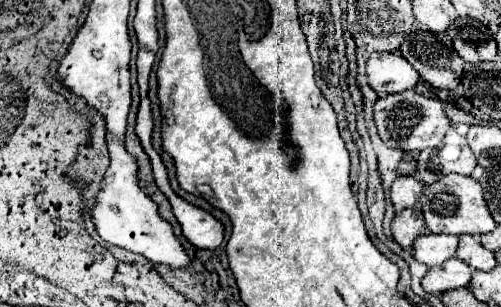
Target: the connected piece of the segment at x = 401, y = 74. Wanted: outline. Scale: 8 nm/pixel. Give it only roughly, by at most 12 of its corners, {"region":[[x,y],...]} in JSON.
{"region":[[372,52],[368,86],[380,98],[414,88],[418,72],[400,52]]}

